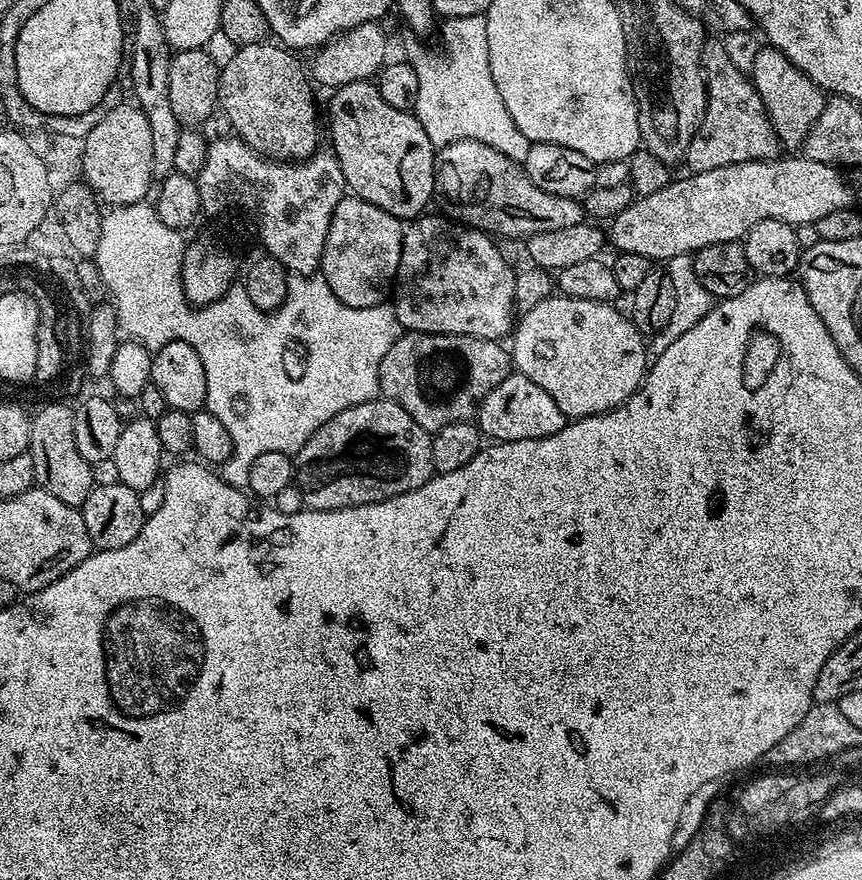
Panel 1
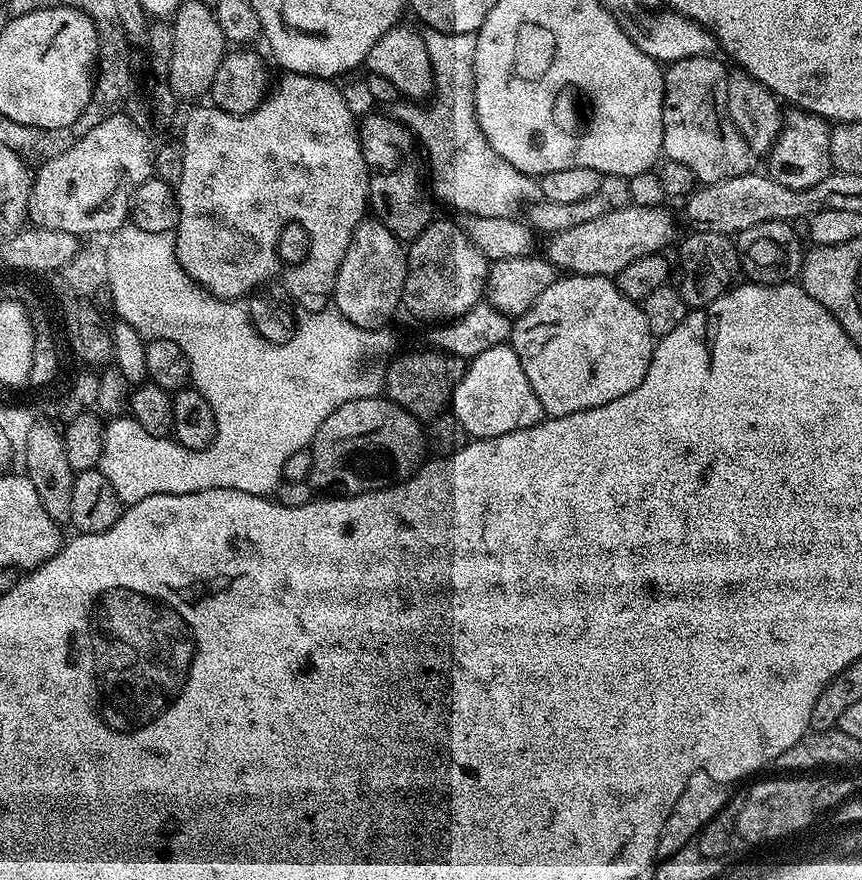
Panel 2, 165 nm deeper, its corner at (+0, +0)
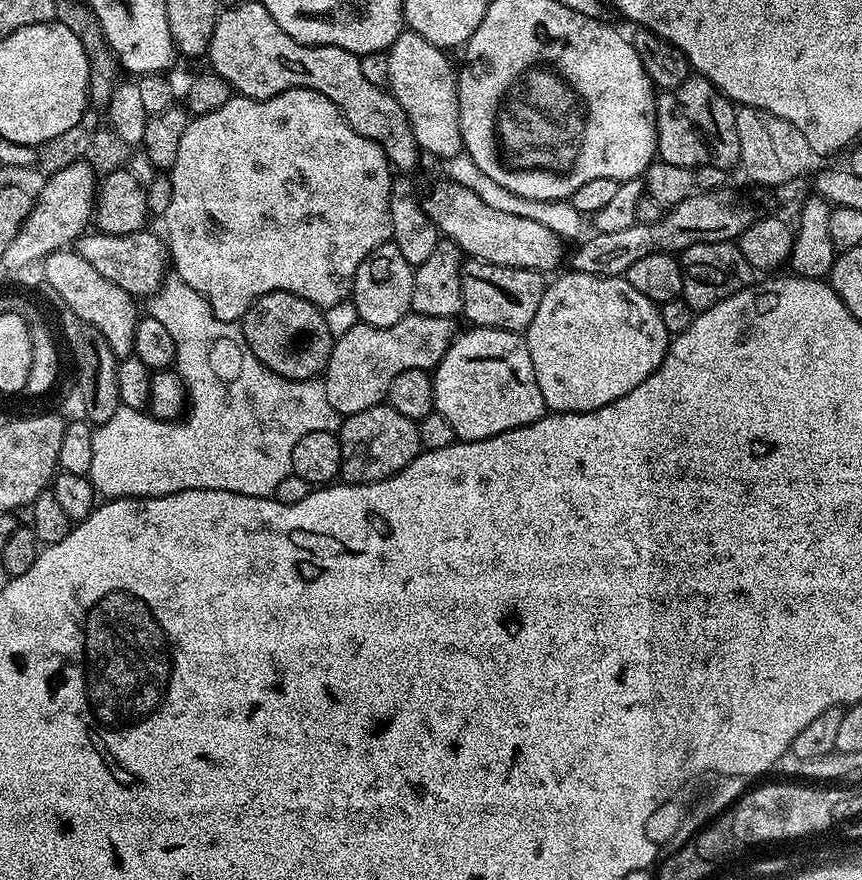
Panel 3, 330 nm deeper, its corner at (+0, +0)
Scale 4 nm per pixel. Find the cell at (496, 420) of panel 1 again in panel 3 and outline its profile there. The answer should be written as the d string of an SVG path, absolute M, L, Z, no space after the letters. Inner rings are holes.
M479 326L467 330L461 336L453 335L452 345L431 373L435 411L450 422L456 437L461 441L485 440L542 419L546 415L542 390L538 390L523 335Z

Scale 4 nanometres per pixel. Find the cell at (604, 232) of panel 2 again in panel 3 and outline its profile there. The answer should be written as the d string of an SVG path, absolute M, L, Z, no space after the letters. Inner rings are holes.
M447 178L440 181L422 196L424 212L431 218L437 233L452 241L465 257L484 260L487 264L525 268L541 274L555 273L560 263L565 263L565 241L540 222L530 218L518 218L518 214L506 214L506 210L494 210L486 206L472 188L463 188Z

